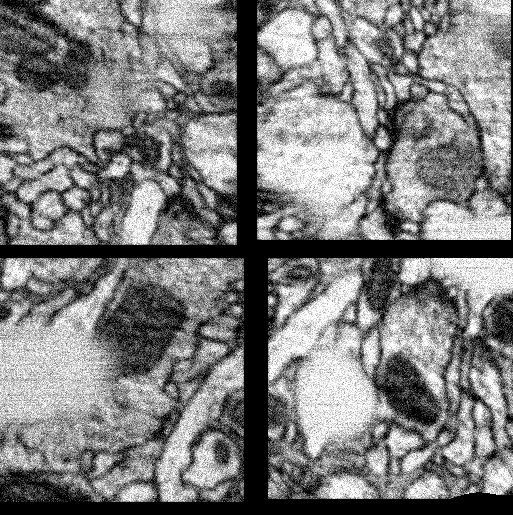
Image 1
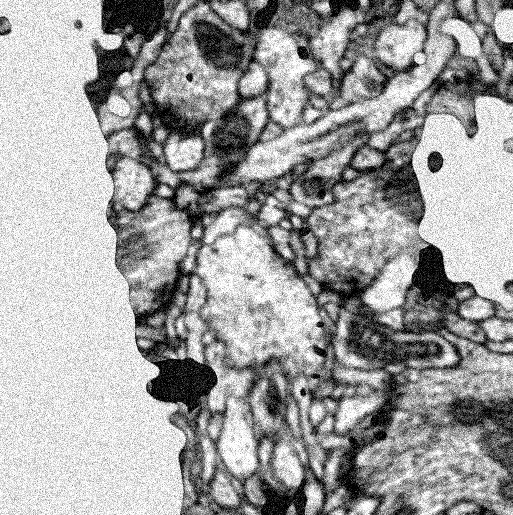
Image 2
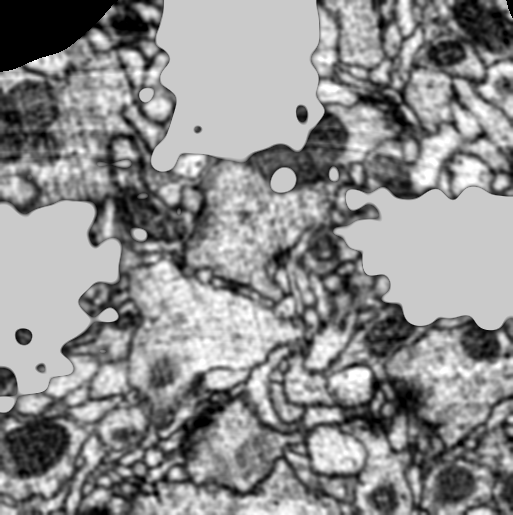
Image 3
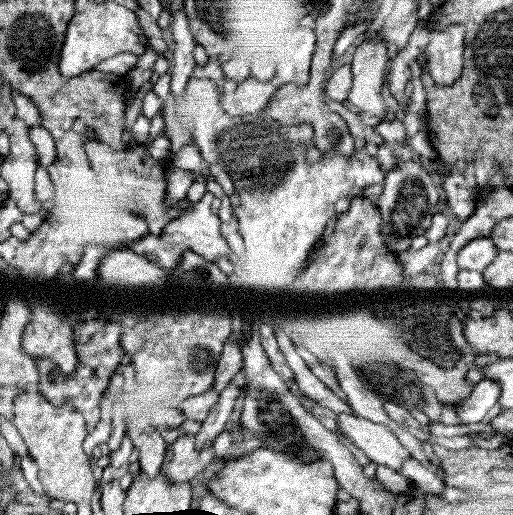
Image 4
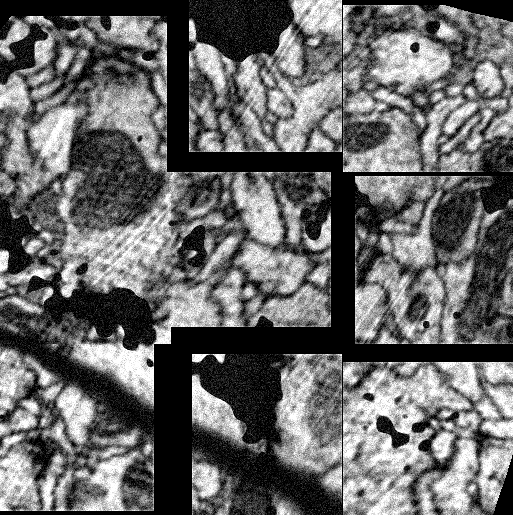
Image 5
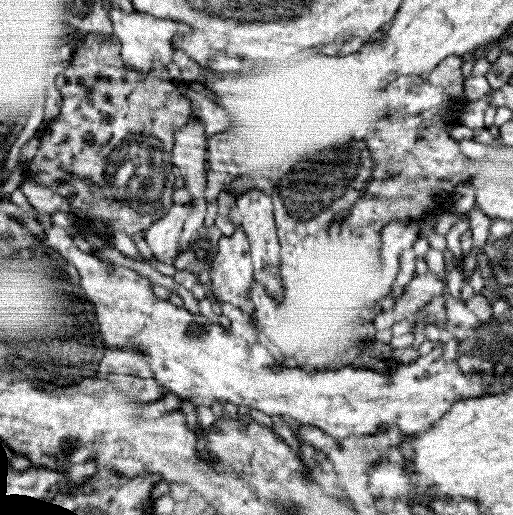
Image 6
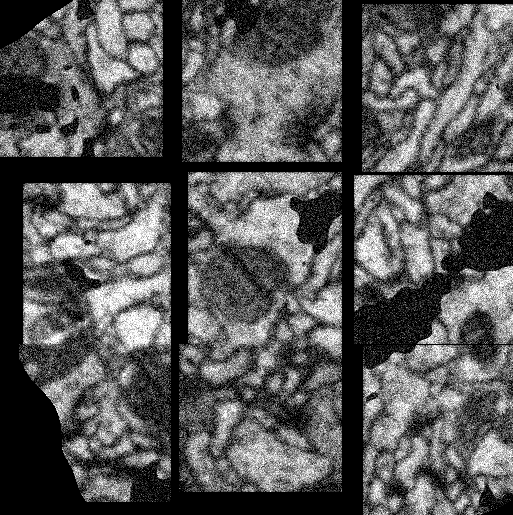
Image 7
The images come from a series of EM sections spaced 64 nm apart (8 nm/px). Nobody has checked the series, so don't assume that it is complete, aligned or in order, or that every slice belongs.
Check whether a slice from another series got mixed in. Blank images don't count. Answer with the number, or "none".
6

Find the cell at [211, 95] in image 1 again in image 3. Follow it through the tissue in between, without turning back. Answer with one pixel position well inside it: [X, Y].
[111, 345]

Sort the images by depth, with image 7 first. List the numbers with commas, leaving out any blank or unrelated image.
7, 4, 3, 5, 2, 1

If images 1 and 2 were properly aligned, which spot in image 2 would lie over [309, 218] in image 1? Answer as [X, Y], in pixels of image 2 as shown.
[267, 235]

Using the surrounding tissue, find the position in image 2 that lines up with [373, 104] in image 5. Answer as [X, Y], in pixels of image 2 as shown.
[225, 9]

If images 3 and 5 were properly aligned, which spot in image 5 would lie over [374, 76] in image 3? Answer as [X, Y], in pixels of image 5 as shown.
[65, 60]

